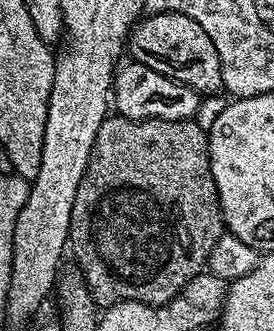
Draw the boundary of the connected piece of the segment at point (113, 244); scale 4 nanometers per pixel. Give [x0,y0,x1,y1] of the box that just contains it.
[68,115,226,307]

